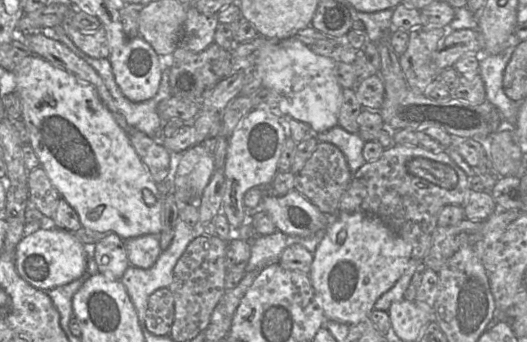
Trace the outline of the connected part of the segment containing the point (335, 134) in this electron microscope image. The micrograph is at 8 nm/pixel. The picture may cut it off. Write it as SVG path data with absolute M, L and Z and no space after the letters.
M339 125L316 135L318 142L335 145L344 154L351 175L365 163L363 157L364 141L358 133L349 133Z

